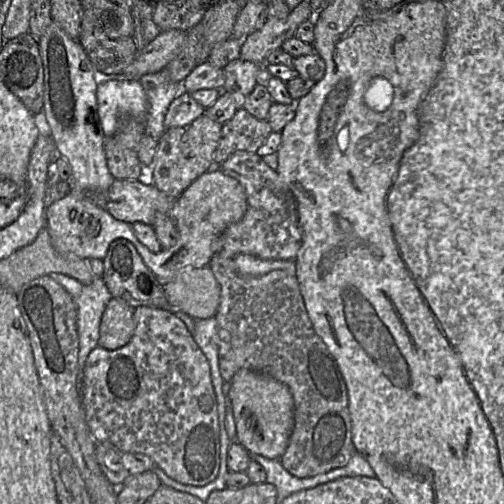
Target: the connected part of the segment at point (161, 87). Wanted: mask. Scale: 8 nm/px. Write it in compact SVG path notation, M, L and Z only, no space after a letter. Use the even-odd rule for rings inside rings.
M167 71L143 75L139 79L148 99L145 133L158 141L166 130L164 118L170 103L185 93L183 82L172 82Z

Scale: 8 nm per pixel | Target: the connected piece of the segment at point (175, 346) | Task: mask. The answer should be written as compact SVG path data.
M140 306L134 309L133 318L134 318L135 329L134 329L134 334L131 340L129 341L129 343L117 350L105 350L97 346L87 356L84 367L82 369L83 371L81 373L81 378L80 378L81 402L85 411L85 417L86 417L88 427L96 443L109 442L124 452L140 453L140 454L147 455L152 459L155 466L161 468L170 478L176 480L177 482L180 482L182 484L187 484L187 485L193 485L193 486L205 486L216 479L218 472L219 472L219 466L220 466L220 432L219 432L219 423L218 423L218 414L217 414L216 395L215 395L215 391L214 391L214 387L213 387L213 383L211 379L209 362L206 356L201 351L201 349L196 344L192 334L188 331L184 322L180 318L175 316L175 312L179 312L179 311L163 310L163 309L153 308L153 307L146 307L146 306Z

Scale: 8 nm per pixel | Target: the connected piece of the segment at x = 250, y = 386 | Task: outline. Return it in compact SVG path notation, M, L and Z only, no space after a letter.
M247 368L240 369L230 382L229 399L236 425L236 442L240 443L248 454L253 453L272 460L280 459L288 446L294 427L294 400L290 389L266 374Z

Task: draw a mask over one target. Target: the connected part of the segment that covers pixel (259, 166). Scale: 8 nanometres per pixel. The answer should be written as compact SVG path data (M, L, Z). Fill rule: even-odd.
M247 151L234 152L216 167L240 183L245 191L247 208L238 222L216 238L214 255L233 258L244 253L266 260L295 260L302 243L297 201L277 171L269 167L261 156Z

